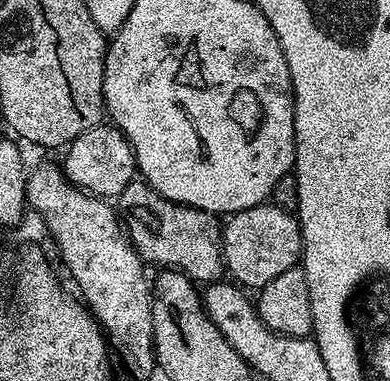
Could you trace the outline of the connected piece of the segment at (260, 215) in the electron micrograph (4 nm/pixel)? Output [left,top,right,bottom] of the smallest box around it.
[220,204,304,287]

